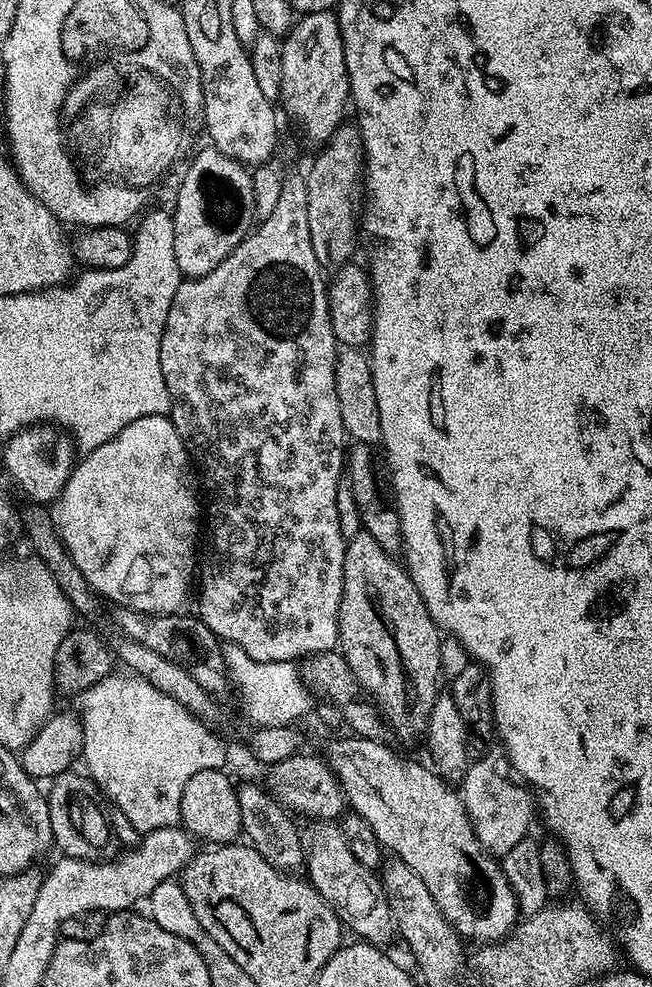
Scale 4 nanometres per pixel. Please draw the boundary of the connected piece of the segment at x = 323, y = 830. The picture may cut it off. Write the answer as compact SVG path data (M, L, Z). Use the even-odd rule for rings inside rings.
M310 818L304 823L300 840L303 842L304 870L309 883L314 885L323 900L331 906L341 923L358 935L355 937L377 946L388 945L396 931L379 875L354 857L349 840L335 821Z

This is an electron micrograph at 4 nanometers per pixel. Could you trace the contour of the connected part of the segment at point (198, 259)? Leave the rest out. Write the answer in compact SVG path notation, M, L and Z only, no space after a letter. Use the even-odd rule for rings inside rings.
M205 146L184 172L184 181L176 192L174 222L174 259L178 261L181 277L195 278L210 274L253 231L256 203L252 189L252 172L241 162L230 158L217 148Z

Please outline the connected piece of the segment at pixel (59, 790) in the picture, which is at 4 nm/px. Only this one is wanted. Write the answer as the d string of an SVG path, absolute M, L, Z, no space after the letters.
M69 770L55 777L47 789L50 824L55 847L66 856L79 860L96 860L108 848L112 840L112 828L108 825L108 816L100 805L102 792L91 775L83 771Z

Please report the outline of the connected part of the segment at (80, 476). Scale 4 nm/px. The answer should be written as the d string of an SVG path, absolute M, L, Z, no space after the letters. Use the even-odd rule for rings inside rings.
M138 418L138 422L130 422L130 426L118 430L110 442L102 442L102 446L83 453L75 461L64 489L54 501L55 529L93 592L122 608L170 616L183 609L180 607L187 602L188 591L194 588L198 533L202 528L201 521L200 524L196 521L202 516L202 500L196 497L196 488L198 492L197 473L171 419Z

